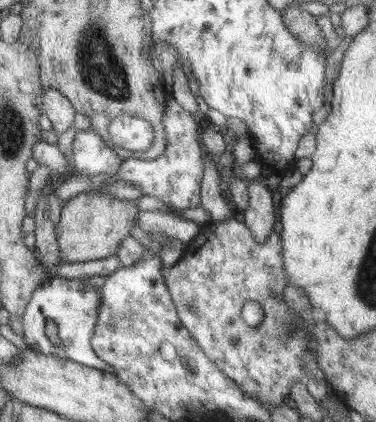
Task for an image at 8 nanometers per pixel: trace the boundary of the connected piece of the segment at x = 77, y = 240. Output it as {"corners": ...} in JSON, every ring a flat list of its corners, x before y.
{"corners":[[90,191,73,196,61,209,60,222,56,224,59,256,66,264,102,260,114,256,120,241,130,235,132,225,137,223,138,208,132,200,121,200,111,194]]}

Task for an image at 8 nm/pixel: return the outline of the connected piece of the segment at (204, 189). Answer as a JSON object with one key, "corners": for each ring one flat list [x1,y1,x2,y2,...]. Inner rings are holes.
{"corners":[[204,151,204,172,201,182,200,206,210,213,211,223,218,223,228,220,228,216,235,211,230,203,227,194,220,188,220,176,216,166,215,156,210,156]]}

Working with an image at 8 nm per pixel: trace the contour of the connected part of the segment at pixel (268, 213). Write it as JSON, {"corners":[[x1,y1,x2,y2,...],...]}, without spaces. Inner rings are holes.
{"corners":[[260,174,260,178,254,178,248,182,248,207,243,210,242,223,248,226,256,242,262,243,268,239,268,235,274,231,276,222,276,210,274,208,274,191,268,189,267,176]]}

